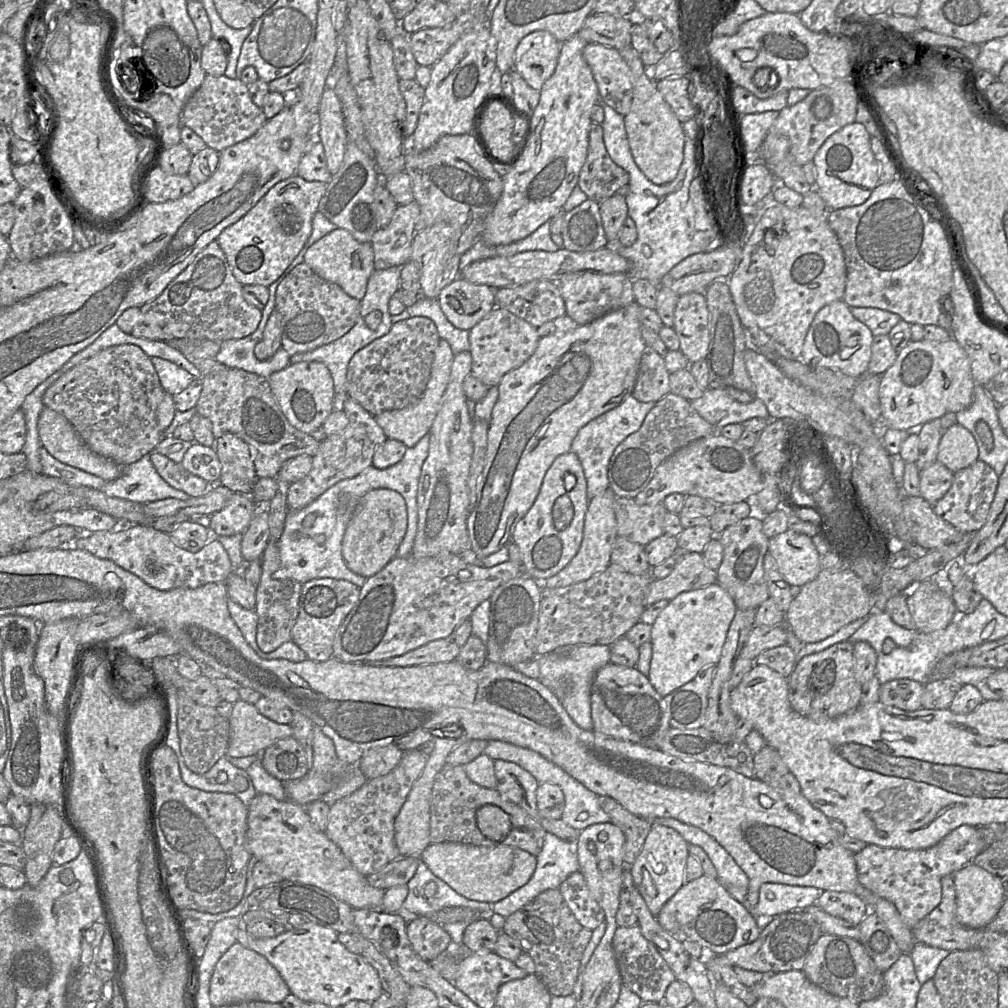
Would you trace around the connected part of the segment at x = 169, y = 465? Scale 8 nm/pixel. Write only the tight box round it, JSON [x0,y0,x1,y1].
[150,452,214,497]

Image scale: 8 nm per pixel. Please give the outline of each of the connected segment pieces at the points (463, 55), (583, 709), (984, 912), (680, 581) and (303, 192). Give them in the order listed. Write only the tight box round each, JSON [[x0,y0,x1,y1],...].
[[406,26,496,151],[537,645,611,730],[953,862,1005,929],[645,552,717,608],[217,174,328,285]]

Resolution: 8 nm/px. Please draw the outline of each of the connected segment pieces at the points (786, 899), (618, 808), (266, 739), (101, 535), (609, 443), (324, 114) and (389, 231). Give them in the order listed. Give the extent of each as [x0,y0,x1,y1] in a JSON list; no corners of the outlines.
[[751,882,822,925],[598,796,652,866],[226,700,293,757],[72,525,234,591],[570,395,656,500],[317,76,347,176],[371,200,420,270]]

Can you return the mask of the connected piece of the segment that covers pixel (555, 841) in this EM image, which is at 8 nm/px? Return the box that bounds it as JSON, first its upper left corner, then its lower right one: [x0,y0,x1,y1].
[493,832,579,918]

